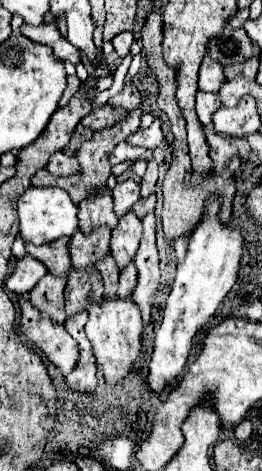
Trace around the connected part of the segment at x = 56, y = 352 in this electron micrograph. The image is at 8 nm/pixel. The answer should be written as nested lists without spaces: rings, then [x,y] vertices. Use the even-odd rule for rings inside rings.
[[[19,296],[19,308],[21,308],[21,334],[31,340],[35,346],[39,346],[45,356],[59,368],[63,376],[67,376],[79,358],[77,342],[69,336],[69,332],[63,328],[63,324],[53,324],[49,316],[43,312],[37,312],[33,304]]]

